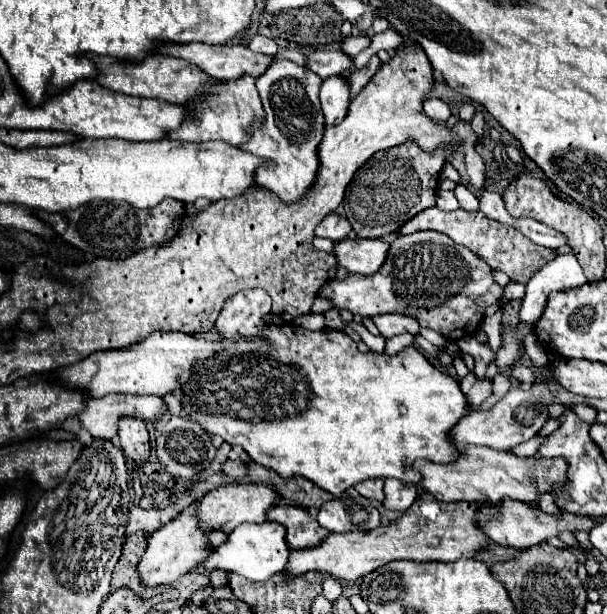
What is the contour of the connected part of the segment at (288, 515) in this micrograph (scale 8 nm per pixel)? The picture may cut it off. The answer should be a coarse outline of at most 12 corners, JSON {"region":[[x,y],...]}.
{"region":[[273,506],[267,518],[287,526],[295,550],[329,536],[305,508]]}

